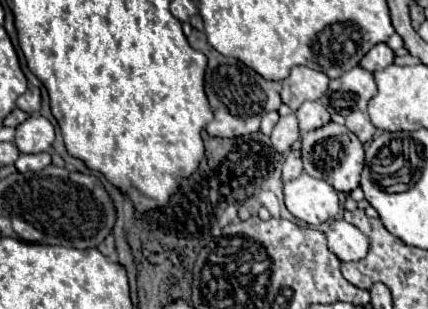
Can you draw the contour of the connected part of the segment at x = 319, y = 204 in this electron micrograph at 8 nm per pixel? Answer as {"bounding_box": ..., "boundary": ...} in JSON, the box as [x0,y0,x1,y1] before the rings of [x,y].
{"bounding_box":[283,173,341,225],"boundary":[[[309,173],[287,181],[283,193],[287,209],[307,225],[319,225],[333,219],[341,209],[337,191],[325,179],[311,177]]]}

